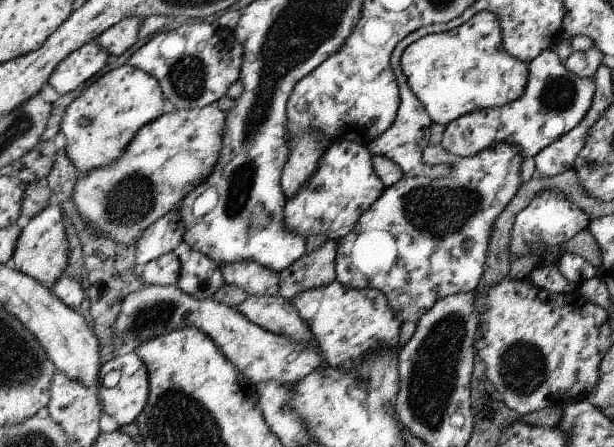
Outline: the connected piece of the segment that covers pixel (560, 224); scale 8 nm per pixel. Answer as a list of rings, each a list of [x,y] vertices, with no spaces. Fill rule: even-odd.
[[[547,189],[540,192],[527,208],[519,211],[517,214],[510,244],[510,257],[514,260],[515,256],[523,254],[529,250],[531,244],[542,242],[549,246],[548,252],[555,256],[558,252],[559,244],[571,240],[575,234],[581,232],[584,228],[590,226],[591,218],[579,205],[571,201],[565,193],[557,189]]]

